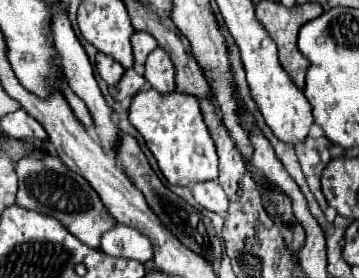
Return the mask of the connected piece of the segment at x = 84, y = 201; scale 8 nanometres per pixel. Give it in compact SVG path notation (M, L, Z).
M32 154L28 158L22 158L16 164L16 174L20 178L20 190L16 198L18 206L58 218L58 222L62 222L66 230L70 230L70 234L74 234L80 242L86 242L86 246L90 248L100 248L102 234L116 222L114 218L110 218L110 212L106 210L106 206L102 206L102 200L86 182L86 178L72 172L58 156L50 154Z

